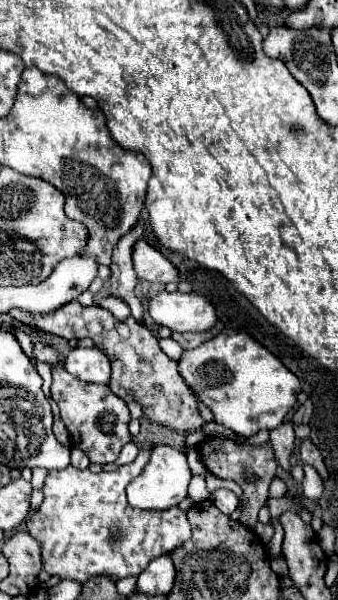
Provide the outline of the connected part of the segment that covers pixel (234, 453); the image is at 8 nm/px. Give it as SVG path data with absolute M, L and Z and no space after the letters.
M204 438L204 442L198 444L198 452L202 456L204 466L212 474L216 474L220 478L234 480L242 488L244 498L240 502L240 522L254 528L258 524L258 510L268 500L270 480L276 474L276 458L274 458L272 446L270 444L266 444L266 446L242 446L242 444L236 444L236 442L226 440L226 438Z

